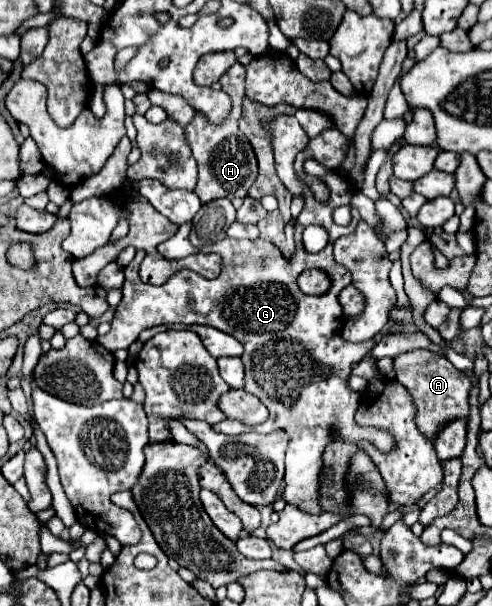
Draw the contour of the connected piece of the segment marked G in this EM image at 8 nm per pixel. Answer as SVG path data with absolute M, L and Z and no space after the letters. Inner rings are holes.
M283 115L279 117L277 121L273 121L273 149L275 149L275 165L277 165L277 175L279 179L283 181L283 185L293 193L293 195L301 195L305 199L305 205L303 205L303 211L301 215L295 219L295 241L297 241L297 253L287 259L287 269L285 269L285 257L281 255L281 251L273 245L273 243L267 243L263 239L255 239L255 241L237 241L237 239L223 239L215 245L209 245L209 247L193 247L191 241L189 241L189 229L191 225L185 223L179 227L179 231L167 239L165 243L159 243L157 249L161 255L169 257L169 259L183 259L191 253L197 253L197 251L205 251L205 253L219 253L223 257L223 271L217 279L209 281L209 279L203 279L201 275L193 273L193 271L179 271L175 273L165 285L161 287L155 287L155 285L147 285L139 279L139 265L145 257L145 251L137 251L135 259L123 269L125 273L125 283L123 283L123 299L121 303L117 305L115 309L115 317L111 321L111 331L107 335L101 335L97 337L97 343L101 343L105 349L109 351L117 351L117 349L129 349L129 345L133 341L137 341L139 333L143 329L149 329L149 327L155 327L155 325L165 325L165 323L183 323L183 325L193 325L193 323L201 323L201 325L209 325L209 327L215 327L223 333L229 333L233 335L237 341L243 343L245 351L241 355L243 363L245 363L245 391L253 393L253 395L259 395L259 399L269 407L269 419L263 423L263 425L257 425L257 427L251 427L251 431L255 433L271 433L275 429L283 429L289 433L291 437L291 443L289 443L289 449L287 449L287 459L285 459L285 489L283 489L283 499L285 503L291 503L295 507L299 507L301 511L305 513L311 513L311 515L319 515L321 513L321 505L319 505L319 499L317 499L317 487L319 487L319 473L323 469L323 449L327 445L327 439L329 439L329 433L331 431L339 431L339 435L347 441L353 441L357 443L359 439L367 439L371 441L375 447L379 449L389 449L393 445L393 439L385 433L385 431L375 431L375 429L365 429L365 427L359 427L353 419L353 413L357 411L359 407L359 393L355 393L349 385L347 385L347 379L351 375L351 365L353 363L359 363L365 355L369 355L371 351L371 343L349 343L345 339L341 339L341 327L343 327L343 311L341 311L341 305L337 301L337 295L343 287L347 287L351 283L351 275L349 275L349 269L341 267L335 259L333 259L333 241L339 239L341 235L349 235L355 231L357 223L361 221L361 215L355 207L351 207L351 215L353 215L353 221L349 227L339 227L333 223L333 209L339 207L339 205L351 205L349 199L353 197L353 181L349 181L347 177L335 173L333 169L327 169L323 167L321 163L317 163L315 159L307 159L305 161L305 171L309 175L317 175L323 183L327 183L331 187L331 199L327 203L319 203L317 199L313 199L311 191L305 187L305 183L301 183L293 171L293 161L295 161L295 155L305 148L309 142L309 137L301 125L297 123L295 116ZM307 225L321 225L329 231L329 243L323 251L319 253L307 253L303 243L301 243L301 233ZM305 269L321 269L329 275L331 279L331 289L325 293L325 295L301 295L301 289L297 285L297 277L305 271ZM375 433L383 433L387 439L389 439L389 445L387 447L381 447L379 443L375 443Z

